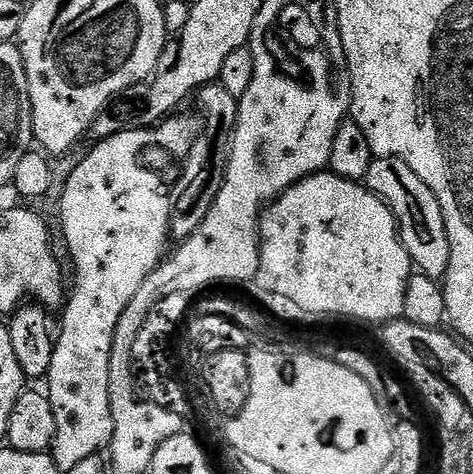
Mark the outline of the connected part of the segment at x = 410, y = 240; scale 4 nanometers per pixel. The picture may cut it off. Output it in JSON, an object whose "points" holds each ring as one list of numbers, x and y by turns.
{"points":[[396,157,375,158,364,179,366,189,385,202,394,214,398,235,402,238,411,263,429,278,445,279,450,263,450,241,444,224,444,212,428,184,408,164]]}

